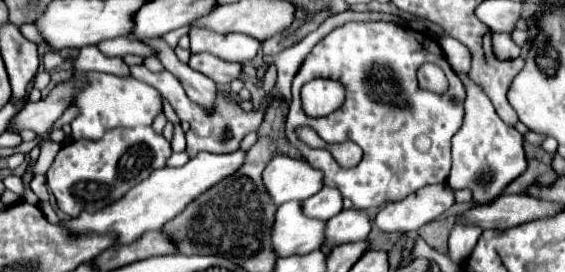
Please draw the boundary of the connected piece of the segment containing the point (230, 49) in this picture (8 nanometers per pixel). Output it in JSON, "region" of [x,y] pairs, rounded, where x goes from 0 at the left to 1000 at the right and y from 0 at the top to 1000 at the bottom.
{"region":[[[338,107],[338,195],[373,195],[395,224],[409,232],[437,232],[444,224],[462,151],[451,151],[451,136],[437,136],[430,121],[373,121],[373,107]]]}

